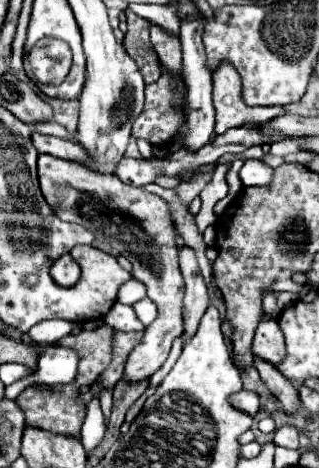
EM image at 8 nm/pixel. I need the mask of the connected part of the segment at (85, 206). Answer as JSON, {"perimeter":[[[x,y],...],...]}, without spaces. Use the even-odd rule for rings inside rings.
{"perimeter":[[[39,155],[37,159],[39,169],[39,183],[43,197],[49,201],[53,211],[69,223],[83,225],[85,229],[91,229],[101,243],[109,245],[113,253],[119,253],[127,257],[133,263],[133,277],[145,283],[147,297],[157,305],[159,315],[157,319],[145,329],[143,341],[131,351],[129,361],[125,365],[125,379],[127,381],[141,381],[153,375],[167,359],[169,349],[177,337],[183,335],[183,295],[185,285],[179,271],[179,259],[177,259],[177,243],[175,243],[175,221],[171,217],[169,203],[153,193],[143,193],[145,209],[141,217],[133,215],[133,187],[119,185],[121,181],[109,179],[111,175],[89,171],[87,167],[65,161],[53,155]],[[93,183],[95,185],[95,197],[93,197]],[[99,183],[117,183],[115,191],[111,191],[111,197],[103,195],[101,185],[101,197],[99,197]]]}

